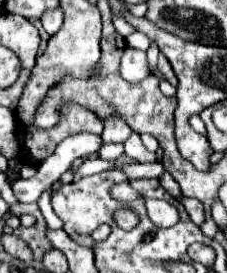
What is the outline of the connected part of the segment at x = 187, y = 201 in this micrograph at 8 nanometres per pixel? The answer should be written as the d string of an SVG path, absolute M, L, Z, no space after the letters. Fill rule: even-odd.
M179 197L179 201L185 207L185 211L189 213L191 221L195 221L195 225L201 225L201 221L203 221L203 205L197 199L191 199L191 197Z

